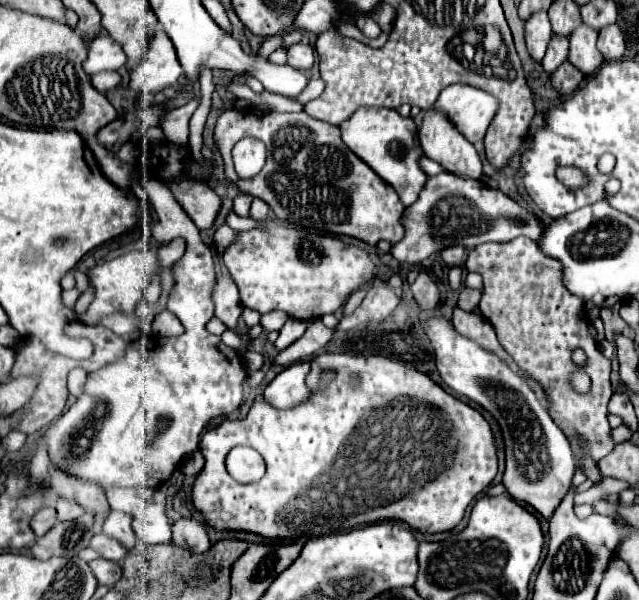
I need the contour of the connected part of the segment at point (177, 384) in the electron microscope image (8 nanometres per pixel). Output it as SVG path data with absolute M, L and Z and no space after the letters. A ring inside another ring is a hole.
M149 179L149 181L143 181L143 189L147 191L150 204L155 214L157 214L156 220L154 221L155 223L151 224L153 237L155 237L159 243L169 243L171 239L183 237L185 243L187 243L185 255L171 265L171 275L173 275L175 285L173 285L173 289L169 291L169 299L167 299L167 311L171 311L171 313L181 321L181 325L185 327L185 333L179 335L179 337L141 337L141 341L131 341L131 343L127 345L123 357L115 359L113 363L109 363L109 365L105 365L105 367L101 367L101 369L97 369L97 371L87 373L87 385L85 385L83 393L79 395L79 399L69 407L69 411L65 411L65 413L45 431L45 435L41 435L41 437L37 439L37 445L31 449L31 455L33 455L41 445L47 447L47 455L49 455L51 463L53 463L59 471L69 473L69 475L75 475L75 477L79 477L79 479L83 479L83 481L95 483L95 485L99 485L101 489L107 489L107 487L133 487L133 489L139 489L139 487L159 487L159 485L167 483L167 481L171 479L171 473L173 473L173 469L177 467L177 463L179 463L187 453L193 453L193 451L197 449L199 435L201 435L201 431L205 429L207 421L211 421L211 419L217 417L217 415L229 415L231 411L235 411L235 409L239 407L241 397L243 397L243 383L245 383L245 377L247 377L247 371L245 371L245 363L243 363L241 353L237 353L235 349L223 345L219 337L211 335L211 333L205 329L205 323L213 317L213 311L215 311L213 299L211 299L213 287L215 287L215 265L213 265L213 255L211 255L209 247L203 243L199 229L197 229L195 223L185 215L183 207L175 201L175 197L173 197L173 193L171 193L169 187L165 187L161 181ZM151 443L155 443L155 455L149 451L149 445L151 445Z

